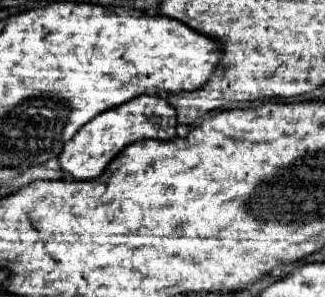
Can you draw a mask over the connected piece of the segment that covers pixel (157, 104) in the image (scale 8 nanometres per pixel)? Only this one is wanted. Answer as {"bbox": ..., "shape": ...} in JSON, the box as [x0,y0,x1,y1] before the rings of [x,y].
{"bbox":[60,95,176,180],"shape":[[[142,95],[136,100],[128,100],[128,104],[120,104],[120,108],[110,108],[90,120],[80,128],[80,132],[64,144],[64,152],[60,152],[60,168],[68,172],[74,180],[94,180],[98,178],[106,166],[126,148],[138,140],[172,140],[176,136],[176,110],[168,104],[166,98]]]}

